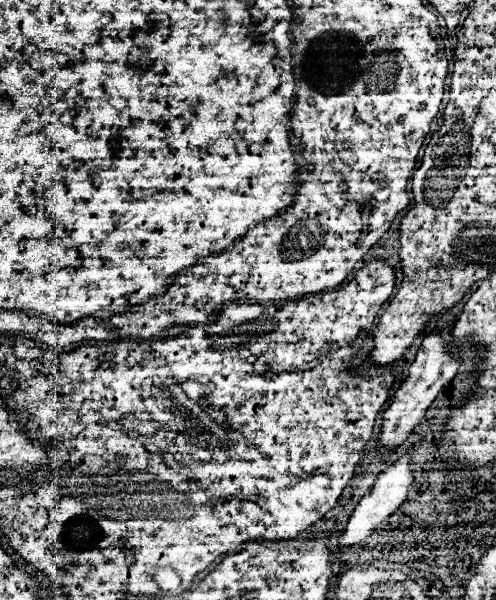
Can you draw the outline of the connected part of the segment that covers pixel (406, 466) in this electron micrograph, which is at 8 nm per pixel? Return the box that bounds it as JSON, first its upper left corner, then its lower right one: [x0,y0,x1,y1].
[338,453,414,547]

